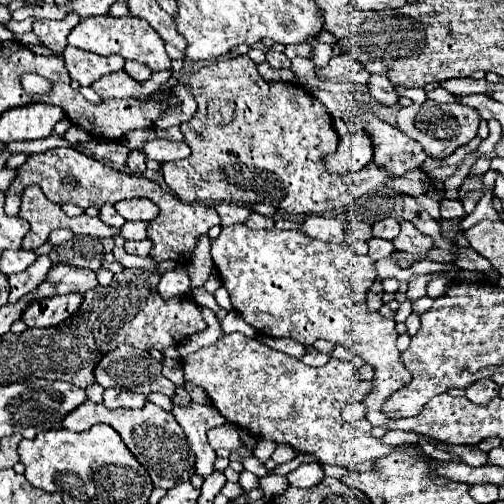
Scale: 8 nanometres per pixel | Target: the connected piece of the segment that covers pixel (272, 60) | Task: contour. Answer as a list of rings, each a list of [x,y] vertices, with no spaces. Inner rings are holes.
[[[267,51],[267,63],[275,69],[291,67],[291,59],[285,53],[275,53],[275,51]]]

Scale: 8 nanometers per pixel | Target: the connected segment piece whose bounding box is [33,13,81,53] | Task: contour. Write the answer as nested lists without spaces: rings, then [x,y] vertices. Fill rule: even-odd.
[[[67,13],[65,19],[39,19],[33,23],[35,35],[43,41],[45,47],[53,49],[55,53],[63,53],[67,47],[67,33],[79,23],[79,15]]]

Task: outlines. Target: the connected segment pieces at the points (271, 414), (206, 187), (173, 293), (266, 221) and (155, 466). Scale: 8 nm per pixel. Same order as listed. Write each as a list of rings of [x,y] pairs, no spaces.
[[[223,333],[215,345],[199,349],[193,355],[187,355],[183,359],[183,373],[187,383],[207,391],[211,405],[231,425],[239,429],[247,429],[255,437],[271,439],[279,445],[289,445],[299,455],[313,455],[323,465],[349,467],[355,463],[379,459],[399,449],[405,449],[397,445],[383,445],[381,439],[373,437],[371,433],[363,433],[353,426],[353,421],[365,416],[367,408],[360,401],[348,405],[348,393],[355,393],[355,386],[359,386],[360,383],[359,373],[349,365],[349,361],[331,359],[327,365],[315,369],[291,355],[267,347],[257,339],[249,339],[241,333],[231,333],[231,335]]]
[[[247,55],[221,59],[219,63],[209,63],[201,67],[197,73],[191,75],[189,85],[199,105],[191,121],[187,121],[181,127],[185,143],[191,147],[191,155],[187,159],[165,162],[161,165],[165,183],[185,203],[195,201],[225,201],[245,205],[265,203],[293,215],[309,215],[339,209],[379,185],[393,187],[413,197],[427,193],[431,185],[429,177],[421,169],[413,169],[411,173],[405,173],[399,179],[391,179],[375,163],[369,163],[367,169],[361,169],[359,173],[353,175],[335,177],[331,173],[325,173],[321,159],[323,155],[333,153],[339,141],[329,111],[319,99],[311,97],[301,85],[263,81],[261,75],[257,73],[255,63]]]
[[[179,267],[175,271],[169,271],[161,277],[159,285],[159,295],[165,299],[173,299],[173,297],[183,297],[189,289],[189,275],[185,271],[185,267]]]
[[[251,213],[251,217],[247,219],[247,225],[251,229],[273,229],[275,221],[271,217],[265,217],[265,215],[259,215],[259,213]]]
[[[85,401],[83,405],[79,405],[79,409],[73,409],[63,419],[63,427],[69,431],[87,431],[95,423],[107,423],[121,435],[123,443],[129,445],[129,451],[137,457],[137,461],[141,461],[141,465],[151,475],[155,487],[171,489],[173,485],[189,481],[195,475],[195,455],[189,449],[181,425],[169,411],[163,411],[159,405],[147,403],[145,409],[135,411],[135,409],[107,409],[103,403]]]

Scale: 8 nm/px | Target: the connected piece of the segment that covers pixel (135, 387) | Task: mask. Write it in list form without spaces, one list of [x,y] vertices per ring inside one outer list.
[[[119,345],[115,351],[109,351],[99,365],[95,367],[95,381],[103,387],[117,387],[117,389],[127,389],[133,393],[165,393],[167,397],[175,397],[175,385],[163,375],[163,363],[155,361],[153,355],[149,355],[147,351],[139,351],[131,345]]]

